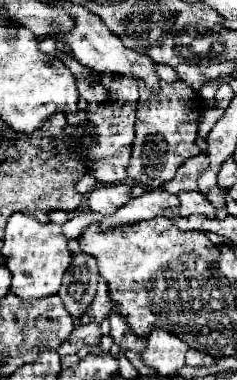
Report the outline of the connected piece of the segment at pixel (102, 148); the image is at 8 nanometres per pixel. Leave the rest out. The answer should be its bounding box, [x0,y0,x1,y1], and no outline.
[78,72,138,184]

